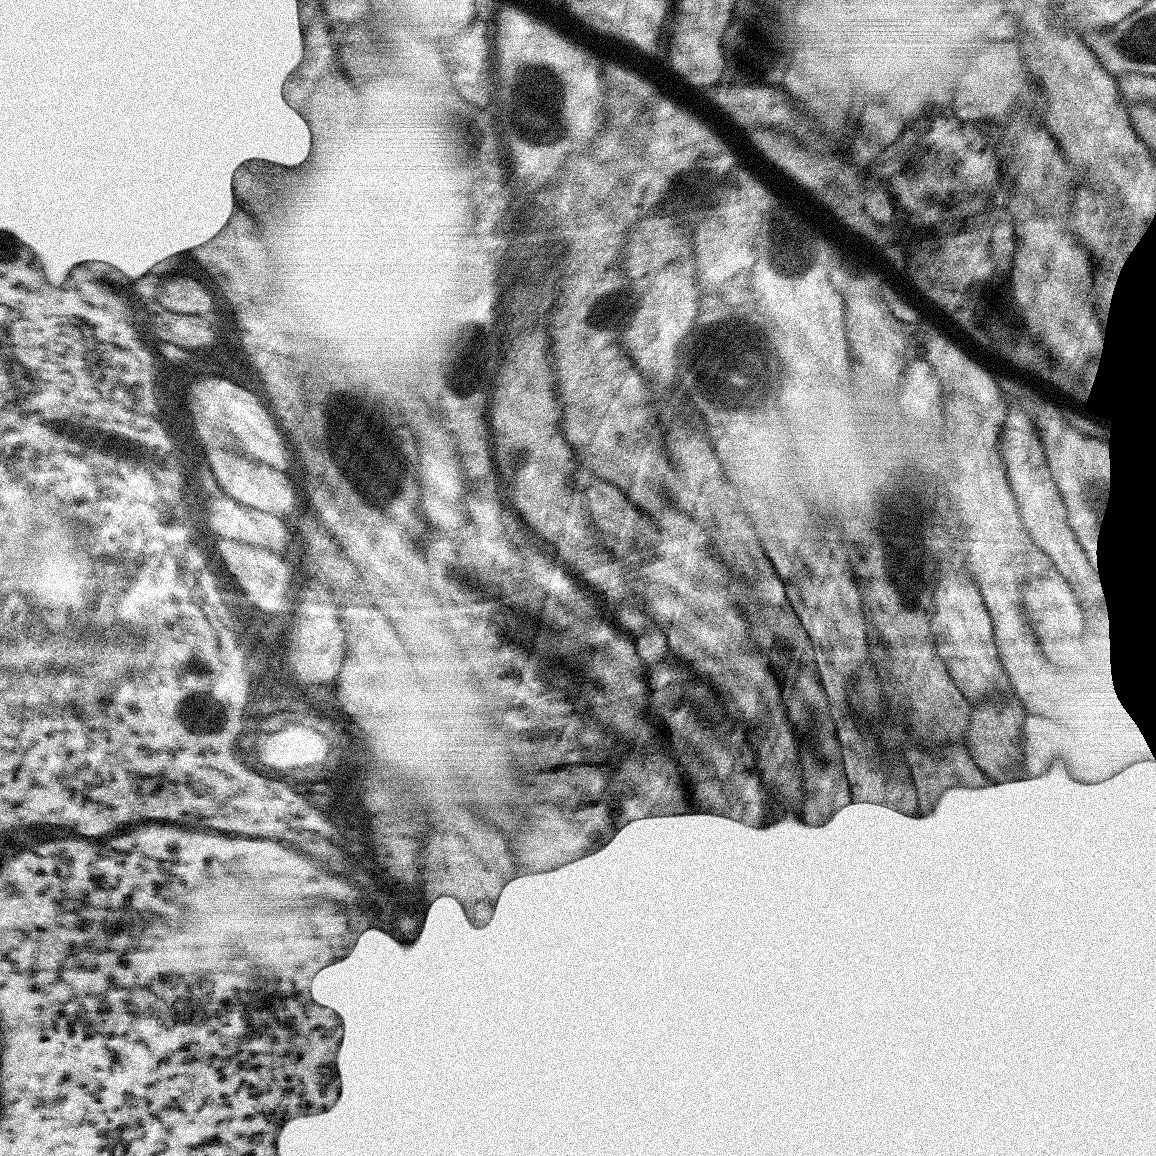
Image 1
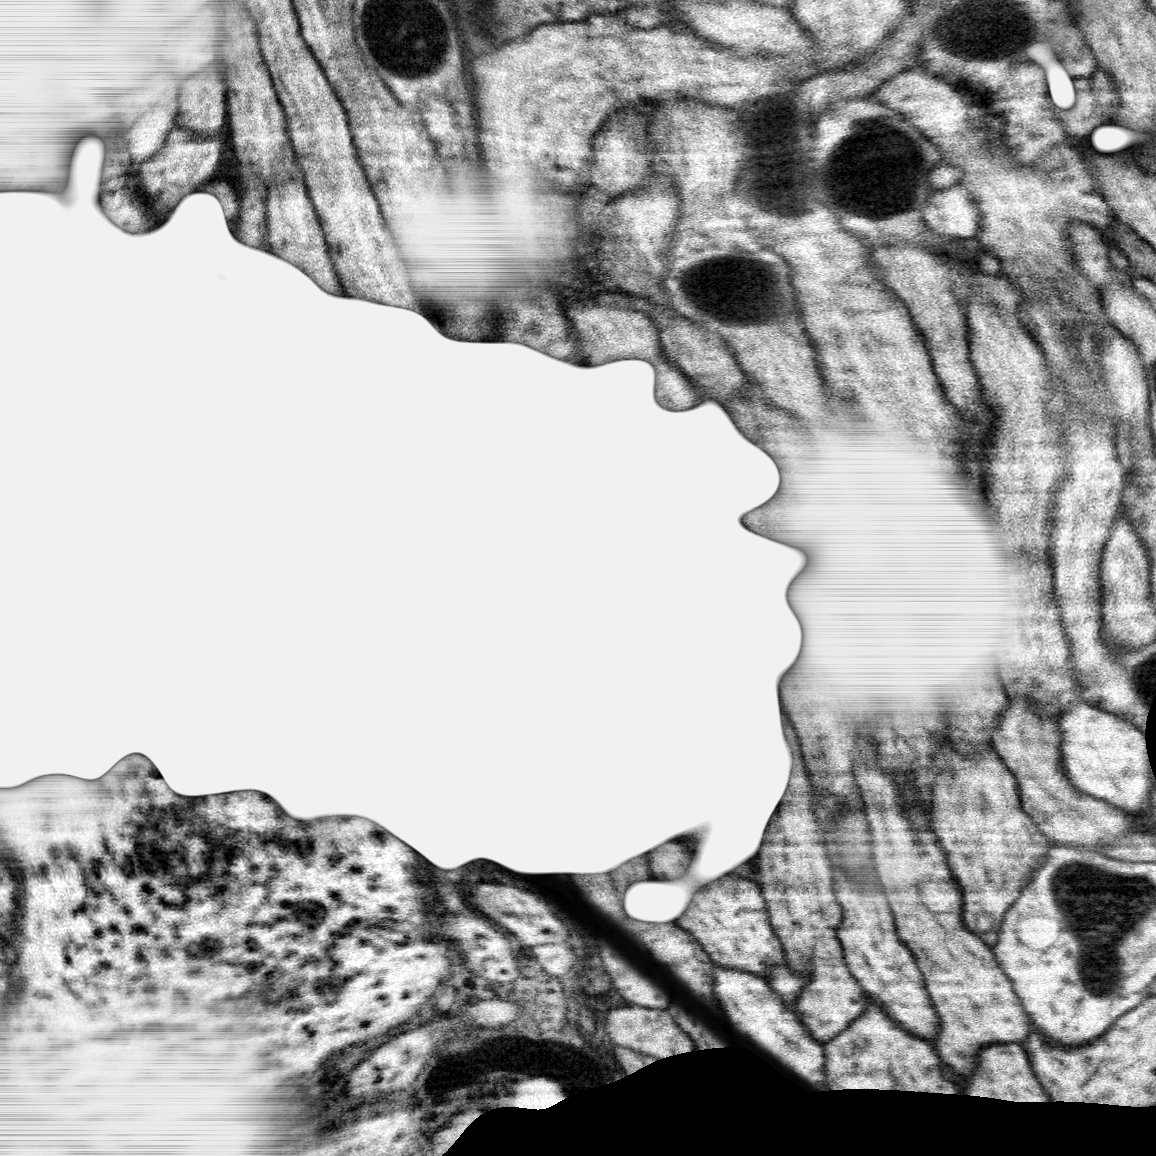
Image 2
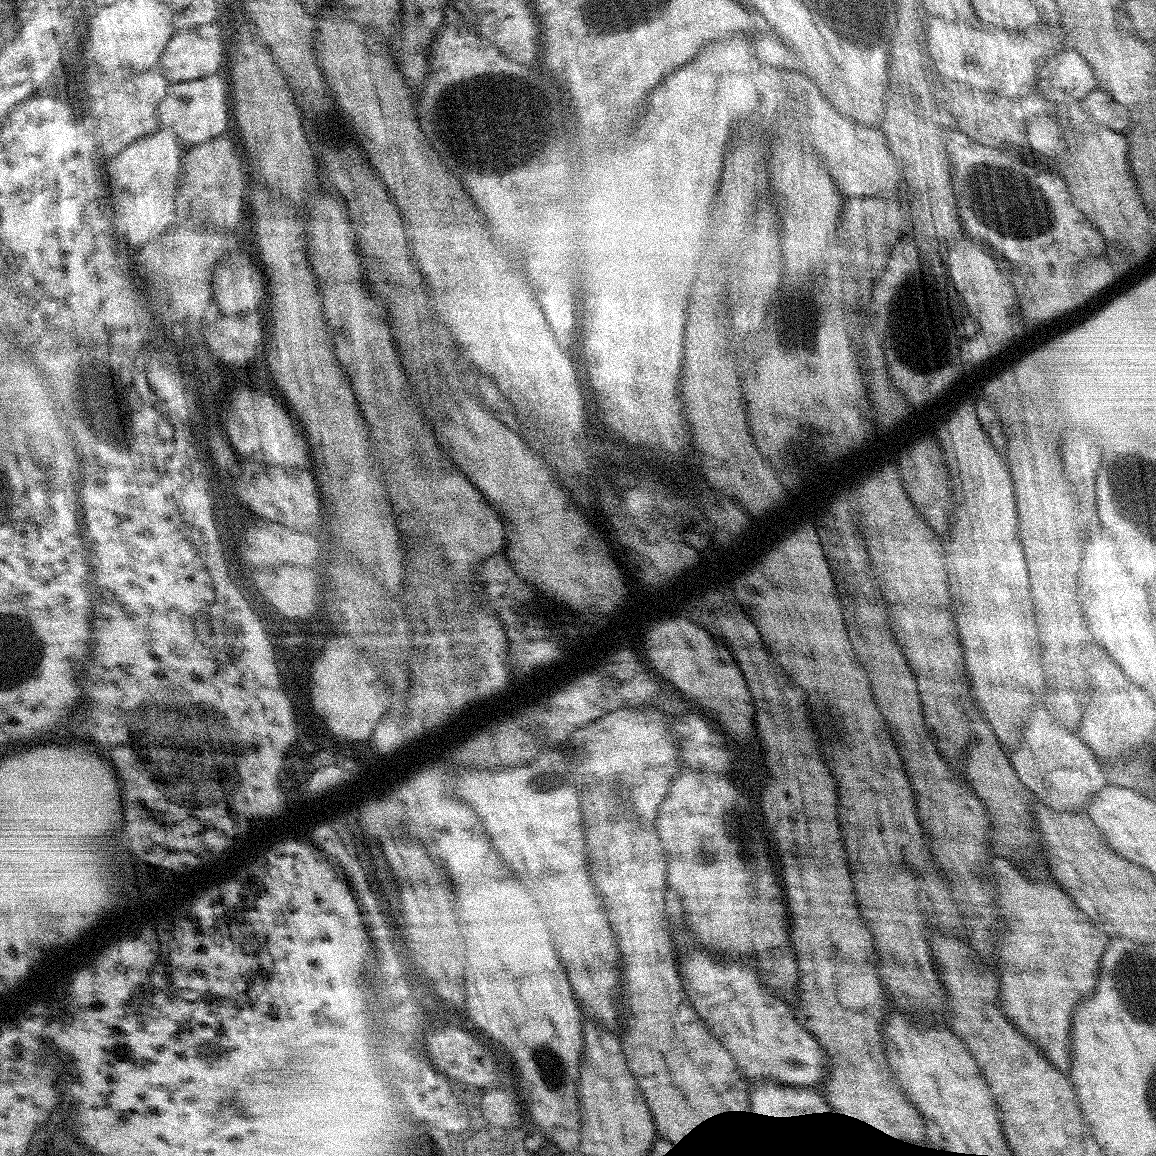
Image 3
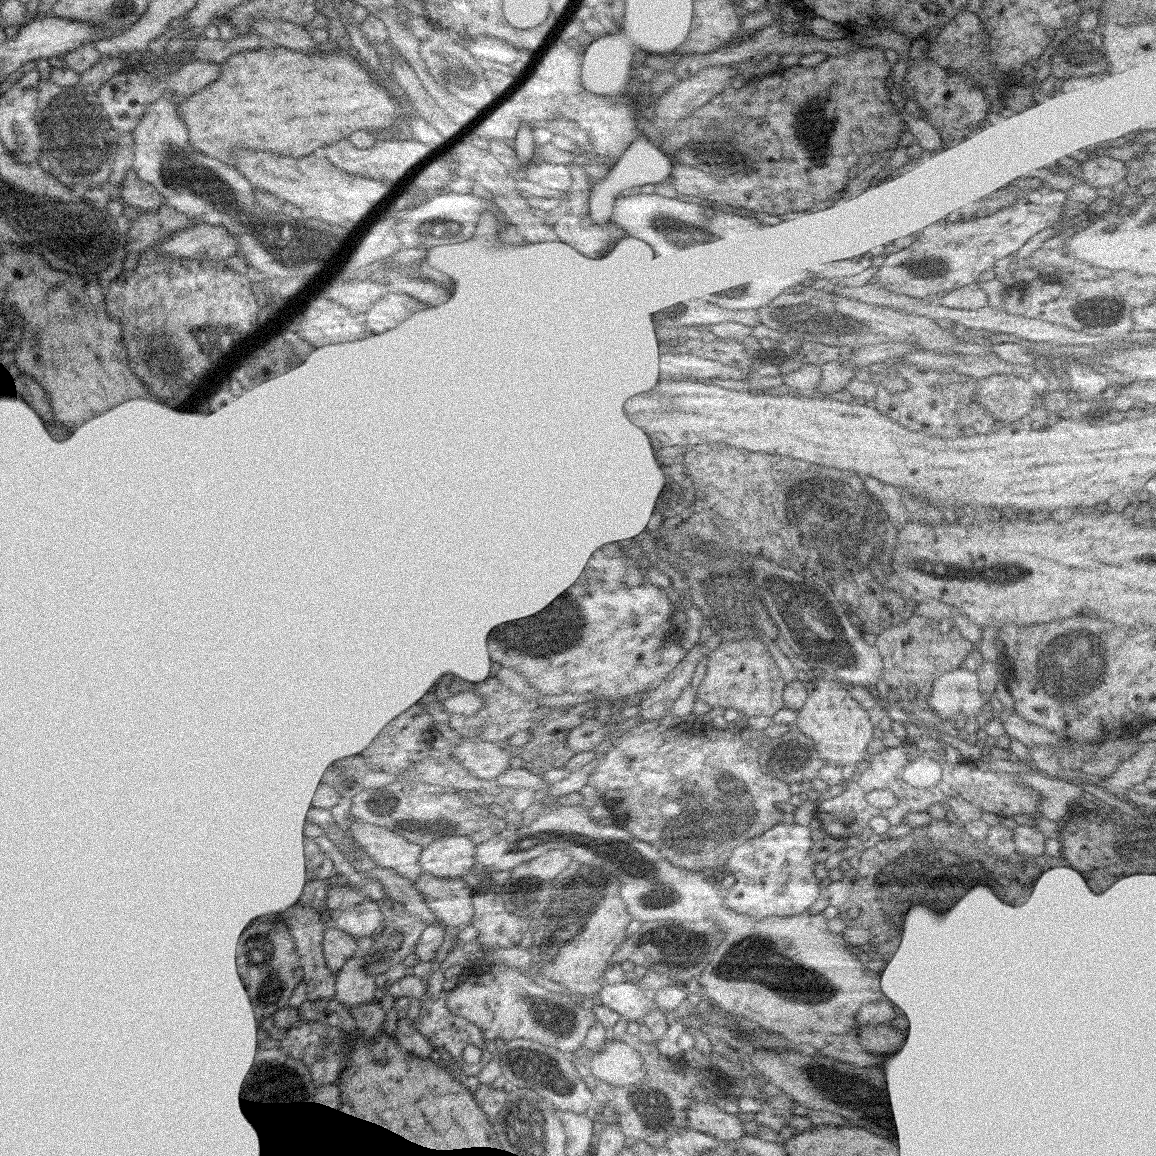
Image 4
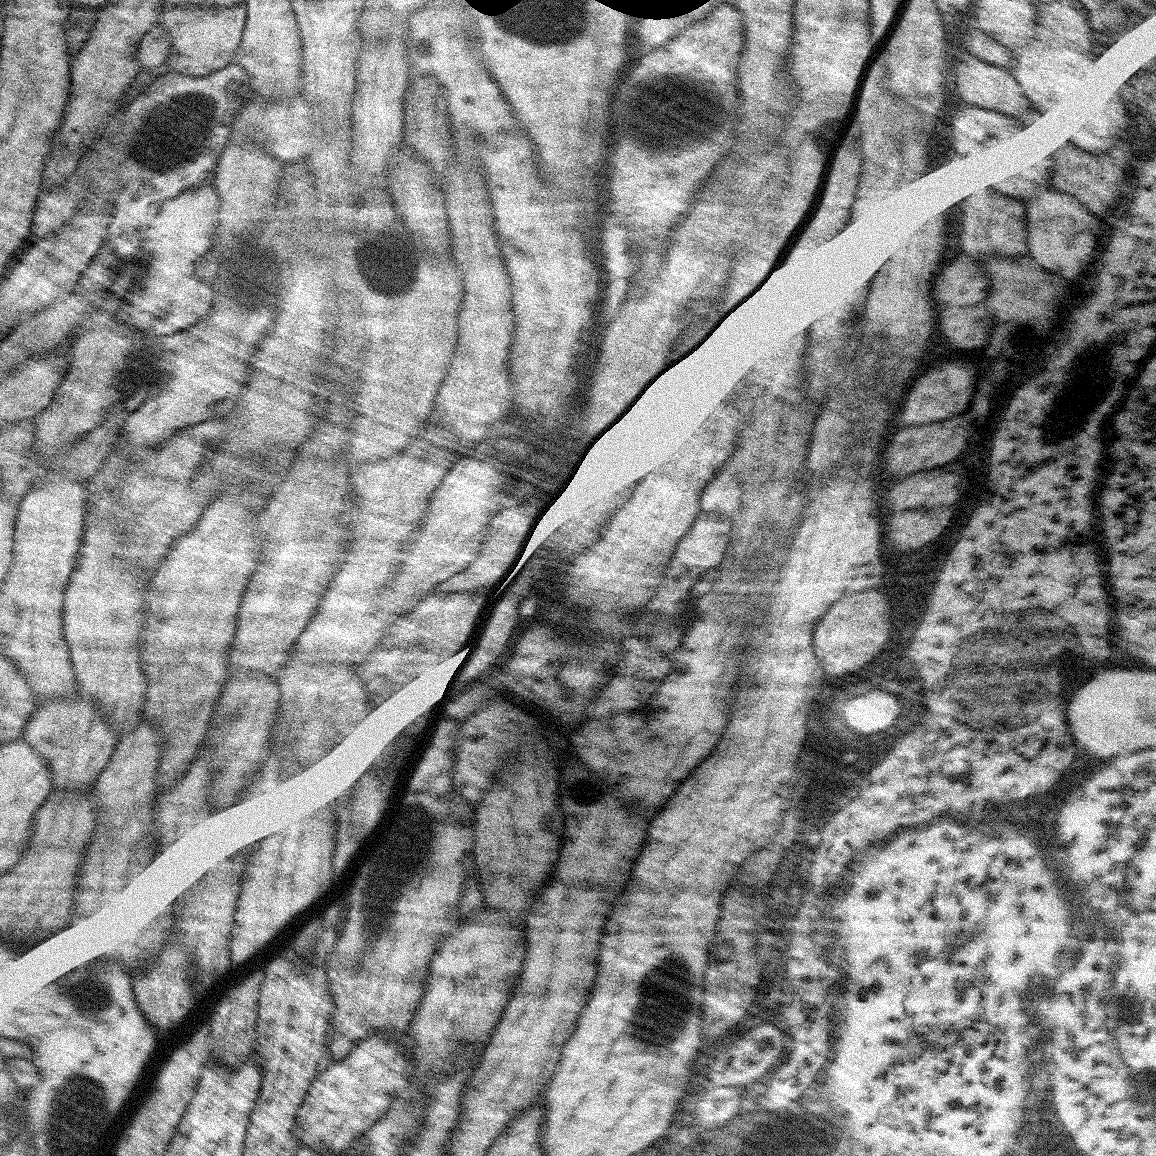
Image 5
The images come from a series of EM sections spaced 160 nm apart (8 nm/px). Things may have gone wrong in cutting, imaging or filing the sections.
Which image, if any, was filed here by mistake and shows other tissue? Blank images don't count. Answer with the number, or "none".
4

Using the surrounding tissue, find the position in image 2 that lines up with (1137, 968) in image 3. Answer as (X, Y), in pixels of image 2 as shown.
(1079, 883)

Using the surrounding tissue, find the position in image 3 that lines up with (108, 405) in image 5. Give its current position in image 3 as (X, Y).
(991, 391)

